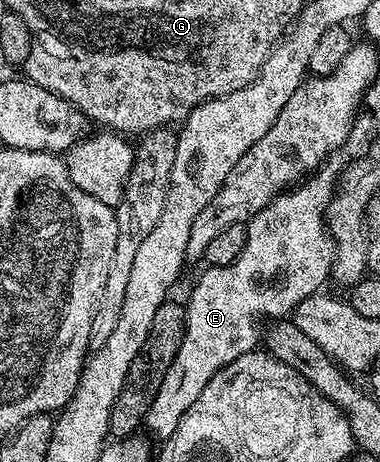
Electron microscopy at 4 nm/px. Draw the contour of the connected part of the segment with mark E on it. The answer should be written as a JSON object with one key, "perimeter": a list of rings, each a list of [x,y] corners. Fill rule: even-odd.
{"perimeter":[[[337,156],[330,157],[320,168],[312,171],[304,180],[298,181],[292,188],[280,193],[272,198],[263,209],[249,219],[247,223],[247,244],[243,252],[229,266],[209,266],[201,274],[201,279],[197,282],[197,287],[190,292],[190,302],[185,306],[185,335],[183,344],[161,381],[159,392],[147,412],[144,425],[149,426],[153,434],[168,436],[175,432],[179,420],[195,404],[195,400],[200,398],[203,388],[211,380],[215,373],[224,371],[225,365],[231,364],[239,356],[254,353],[258,349],[259,339],[263,334],[263,325],[257,319],[257,314],[261,318],[273,320],[280,319],[285,310],[293,312],[301,301],[318,293],[325,280],[329,280],[333,269],[333,256],[335,247],[327,229],[327,215],[329,212],[329,202],[334,196],[337,182],[337,173],[341,170],[341,162]],[[281,274],[285,281],[285,298],[277,290],[272,290],[269,286],[261,283],[261,278],[265,282],[273,282]]]}

